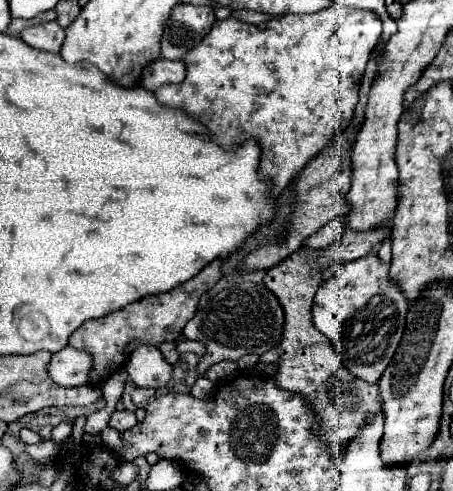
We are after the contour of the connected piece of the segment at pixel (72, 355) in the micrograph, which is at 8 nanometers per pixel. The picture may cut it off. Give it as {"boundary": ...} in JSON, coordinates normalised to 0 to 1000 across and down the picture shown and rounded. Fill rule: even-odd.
{"boundary":[[[143,705],[139,713],[130,713],[113,725],[104,762],[121,782],[183,786],[183,782],[192,782],[201,737],[205,733],[196,733],[192,717],[170,717],[166,709]]]}

